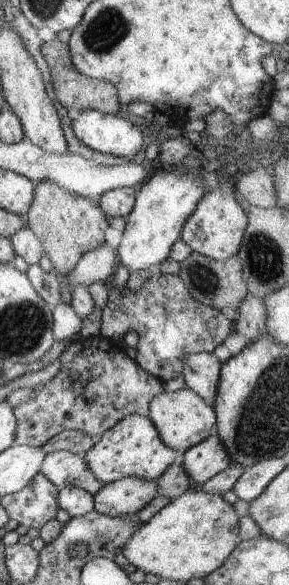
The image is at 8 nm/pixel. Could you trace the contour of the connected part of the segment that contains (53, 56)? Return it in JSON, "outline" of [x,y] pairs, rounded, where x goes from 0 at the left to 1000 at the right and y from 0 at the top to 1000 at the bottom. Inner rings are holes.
{"outline":[[[194,63],[173,72],[152,72],[142,87],[173,118],[194,168],[221,185],[263,185],[277,190],[339,188],[374,197],[415,193],[419,174],[398,145],[367,137],[291,130],[270,123],[270,118],[249,109],[235,75]]]}

